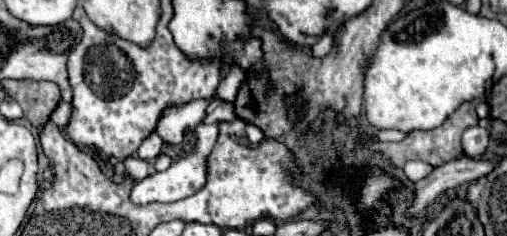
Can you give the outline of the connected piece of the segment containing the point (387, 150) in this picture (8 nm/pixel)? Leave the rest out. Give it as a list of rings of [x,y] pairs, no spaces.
[[[472,101],[462,103],[438,129],[432,129],[432,131],[412,131],[412,133],[408,133],[398,143],[380,143],[380,141],[374,141],[374,143],[368,145],[368,149],[376,151],[382,157],[386,157],[388,161],[392,161],[394,167],[402,167],[406,161],[412,161],[412,159],[420,159],[424,163],[430,163],[432,167],[440,167],[440,165],[452,161],[452,159],[458,159],[458,157],[464,155],[460,137],[462,137],[462,131],[468,129],[470,125],[478,125],[478,115],[476,115],[476,109],[474,109]]]

